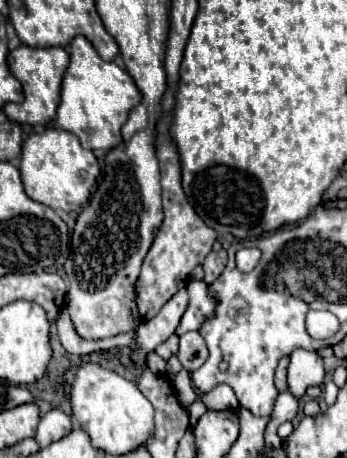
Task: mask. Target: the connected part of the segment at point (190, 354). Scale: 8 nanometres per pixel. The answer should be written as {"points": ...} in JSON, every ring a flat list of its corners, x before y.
{"points":[[191,331,179,337,179,361,183,363,183,367,191,373,195,369,199,369,205,361,207,361,207,345,203,341,203,337,199,335,199,331]]}

